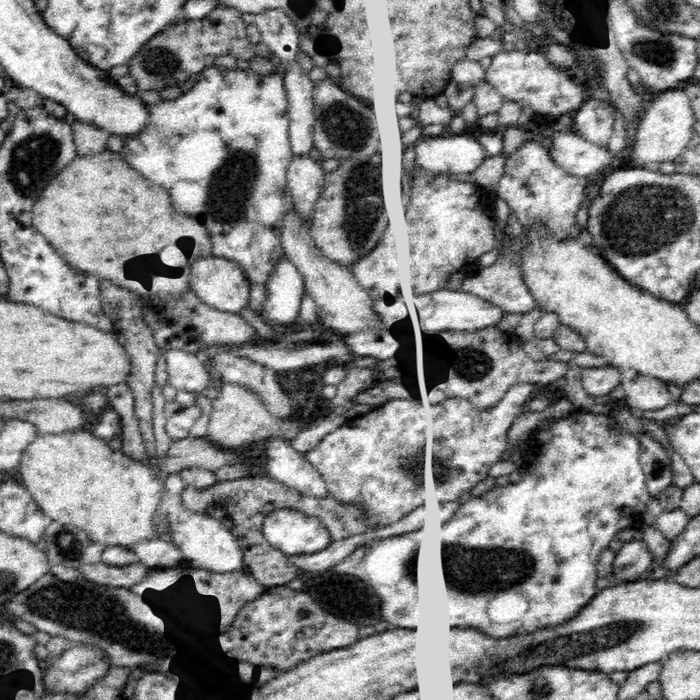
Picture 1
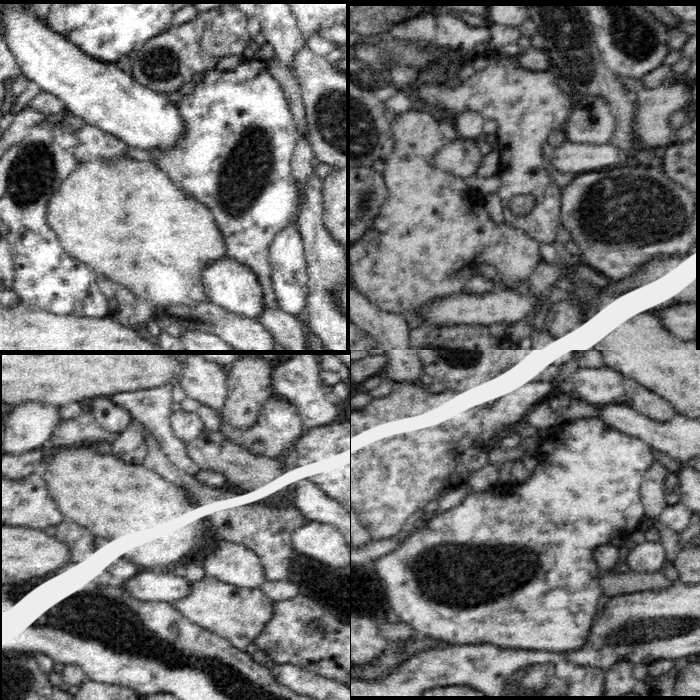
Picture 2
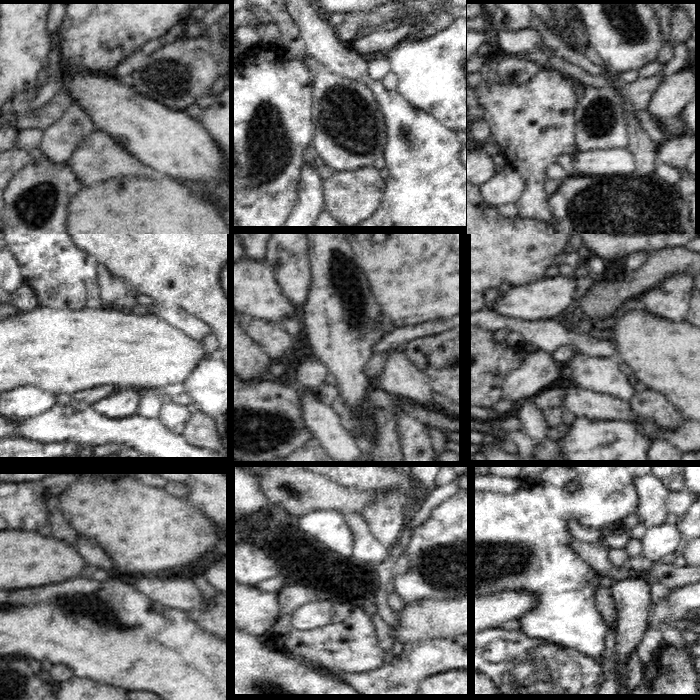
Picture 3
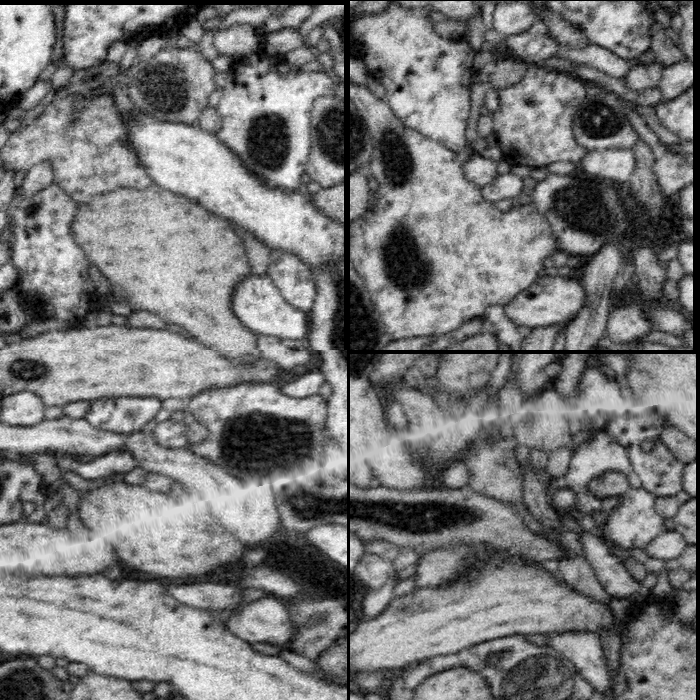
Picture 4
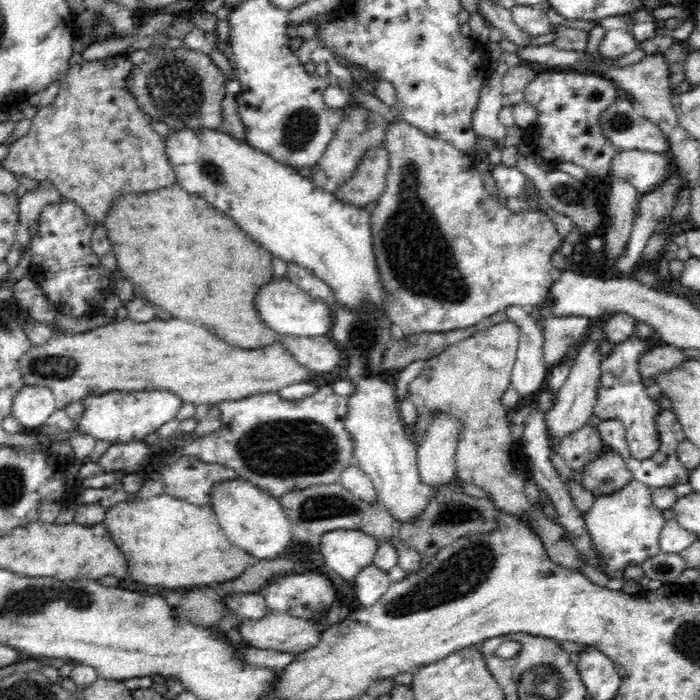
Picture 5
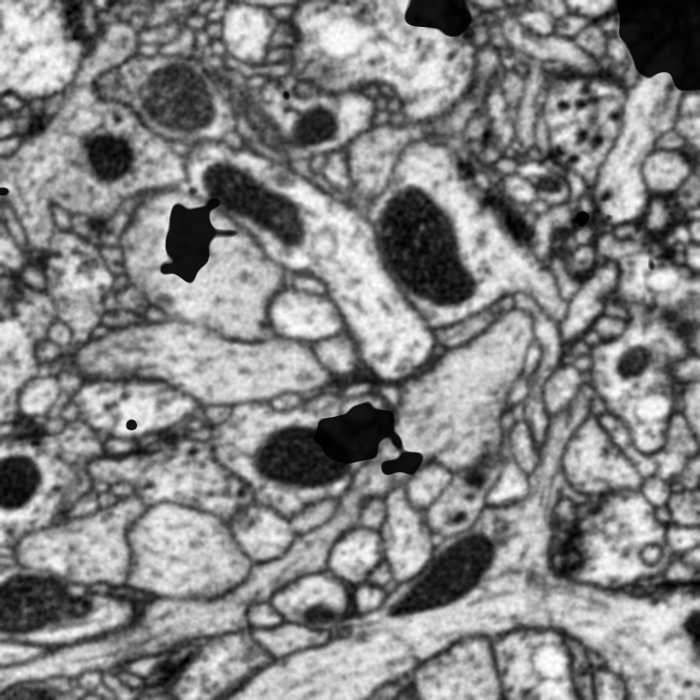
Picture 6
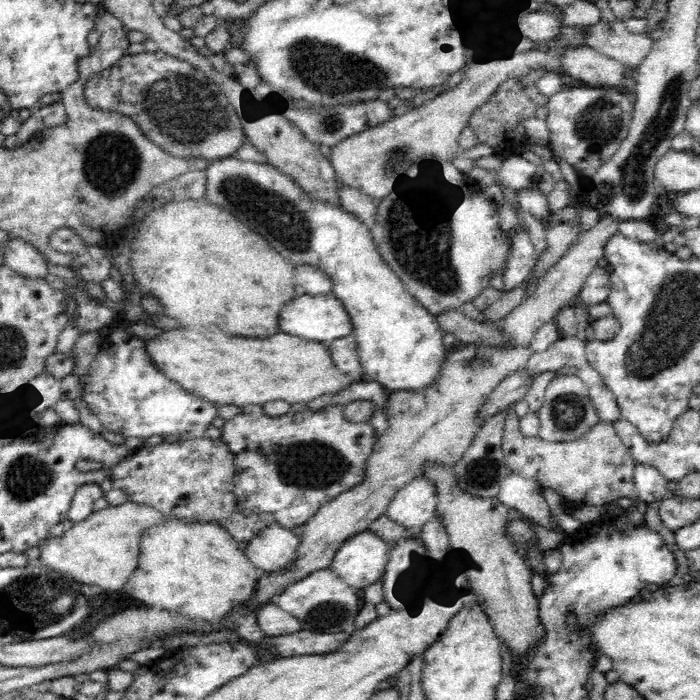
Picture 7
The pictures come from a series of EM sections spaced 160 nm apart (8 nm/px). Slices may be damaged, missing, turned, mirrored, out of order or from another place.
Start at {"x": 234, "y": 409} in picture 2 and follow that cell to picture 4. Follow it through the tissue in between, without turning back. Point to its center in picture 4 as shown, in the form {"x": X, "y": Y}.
{"x": 165, "y": 255}

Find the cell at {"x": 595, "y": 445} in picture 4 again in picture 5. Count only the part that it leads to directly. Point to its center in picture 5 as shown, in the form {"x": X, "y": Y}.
{"x": 609, "y": 474}

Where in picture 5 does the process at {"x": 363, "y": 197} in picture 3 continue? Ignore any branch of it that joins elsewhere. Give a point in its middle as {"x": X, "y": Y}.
{"x": 369, "y": 182}

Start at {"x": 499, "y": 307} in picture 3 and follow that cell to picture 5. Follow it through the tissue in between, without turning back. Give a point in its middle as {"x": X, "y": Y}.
{"x": 679, "y": 323}

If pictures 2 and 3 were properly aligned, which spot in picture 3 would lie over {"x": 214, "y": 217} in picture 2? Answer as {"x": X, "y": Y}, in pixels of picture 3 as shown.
{"x": 217, "y": 224}

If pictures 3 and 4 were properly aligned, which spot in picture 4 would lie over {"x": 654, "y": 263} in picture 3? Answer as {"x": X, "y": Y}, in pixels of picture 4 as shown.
{"x": 638, "y": 272}

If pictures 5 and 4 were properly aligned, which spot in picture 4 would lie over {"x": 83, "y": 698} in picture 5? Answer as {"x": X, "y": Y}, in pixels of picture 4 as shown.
{"x": 84, "y": 697}

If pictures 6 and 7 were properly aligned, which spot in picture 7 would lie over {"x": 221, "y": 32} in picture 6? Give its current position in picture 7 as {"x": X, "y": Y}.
{"x": 221, "y": 32}

